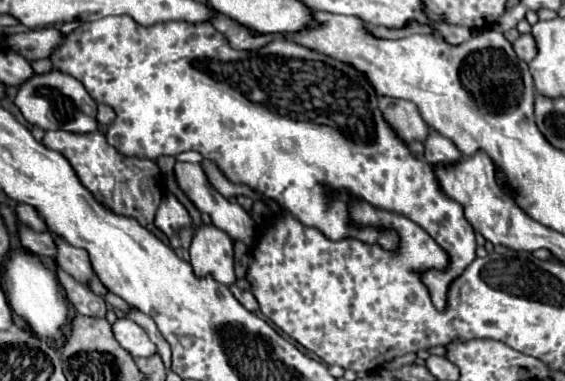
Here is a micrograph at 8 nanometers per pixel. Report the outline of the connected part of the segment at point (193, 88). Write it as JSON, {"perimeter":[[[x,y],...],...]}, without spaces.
{"perimeter":[[[107,16],[95,22],[85,22],[81,24],[75,32],[71,32],[69,36],[65,36],[65,42],[59,50],[53,52],[51,62],[57,70],[71,74],[75,80],[79,80],[87,92],[93,96],[95,102],[101,104],[109,104],[115,110],[115,122],[107,128],[105,136],[109,140],[111,146],[119,148],[119,152],[123,152],[125,156],[139,156],[139,158],[149,158],[149,160],[157,160],[159,156],[177,156],[185,150],[197,150],[203,154],[203,158],[213,160],[219,170],[225,174],[225,178],[229,178],[231,182],[241,182],[247,184],[251,190],[255,190],[257,194],[261,194],[267,200],[277,202],[285,212],[289,212],[291,216],[295,216],[301,224],[305,226],[313,226],[317,230],[321,230],[329,240],[345,240],[345,238],[355,238],[361,240],[365,244],[377,244],[387,252],[397,252],[399,248],[399,234],[391,228],[377,228],[377,226],[363,226],[359,228],[349,214],[349,206],[353,200],[365,200],[375,208],[387,210],[387,212],[397,212],[413,222],[417,222],[449,256],[449,264],[445,270],[425,270],[421,272],[421,282],[427,286],[431,300],[435,304],[437,310],[445,310],[447,308],[447,292],[453,280],[457,280],[463,270],[475,260],[475,232],[473,226],[467,222],[467,218],[463,216],[463,206],[457,204],[455,200],[451,200],[443,190],[441,184],[435,176],[435,170],[429,162],[419,160],[409,148],[407,144],[397,136],[397,132],[387,124],[387,120],[383,118],[381,110],[377,108],[377,94],[375,88],[371,86],[371,82],[367,80],[367,76],[363,72],[359,72],[357,68],[353,68],[351,64],[339,62],[331,56],[319,54],[317,50],[311,50],[303,44],[297,44],[293,40],[287,40],[285,36],[275,36],[275,40],[263,48],[259,48],[257,52],[243,52],[243,50],[233,50],[227,42],[227,38],[217,32],[209,22],[161,22],[161,24],[153,24],[153,26],[141,26],[137,24],[131,16]]]}

